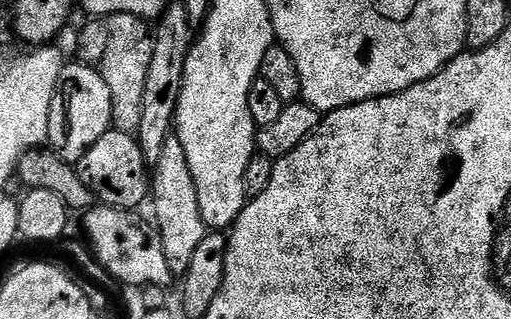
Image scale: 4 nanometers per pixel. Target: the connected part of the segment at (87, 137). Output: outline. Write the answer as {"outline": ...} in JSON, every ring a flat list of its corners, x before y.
{"outline":[[80,63,66,68,63,80,57,87,57,94,51,103,49,116,48,148,56,153,59,159,76,166,78,161,103,139,103,135,113,129,113,108,111,107,111,91,107,83,89,66]]}

